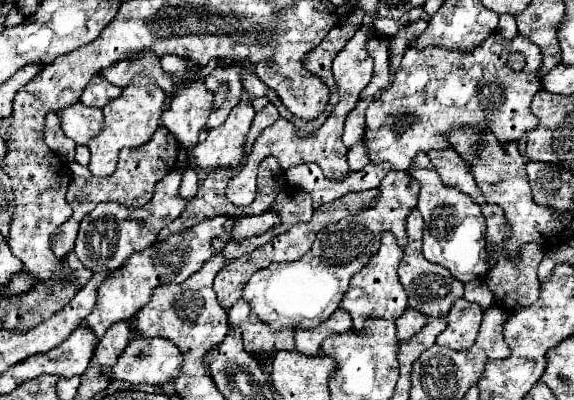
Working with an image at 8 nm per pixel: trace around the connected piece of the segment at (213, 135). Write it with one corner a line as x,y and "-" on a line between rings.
240,101
222,125
208,129
208,137
188,151
186,163
198,167
200,171
238,167
244,157
244,139
252,119
252,103

